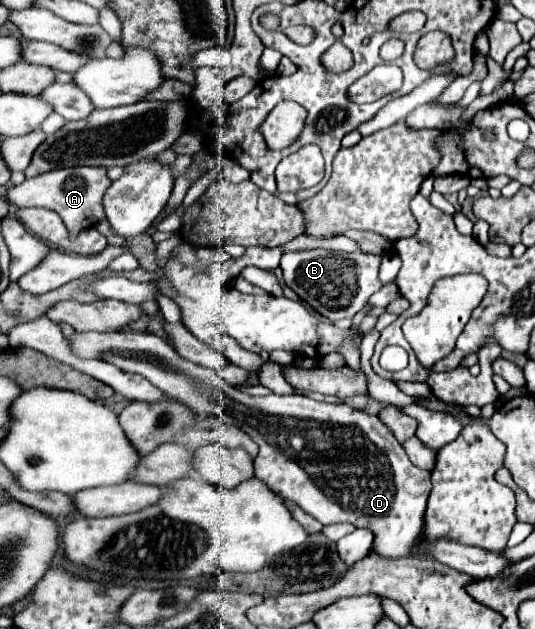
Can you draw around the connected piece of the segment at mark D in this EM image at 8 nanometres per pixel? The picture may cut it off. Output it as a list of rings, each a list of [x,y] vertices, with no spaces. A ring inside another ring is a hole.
[[[120,330],[120,332],[84,332],[74,334],[70,346],[82,358],[98,358],[126,372],[134,372],[150,380],[156,388],[166,392],[166,396],[186,404],[198,414],[212,414],[218,416],[224,424],[234,424],[244,430],[258,446],[260,452],[254,458],[254,476],[268,484],[268,488],[278,490],[286,500],[296,502],[304,512],[314,516],[322,524],[354,524],[356,528],[370,528],[374,534],[372,552],[386,558],[386,560],[400,560],[400,558],[418,558],[418,560],[436,560],[444,566],[460,570],[472,578],[494,578],[508,560],[502,558],[500,552],[488,552],[482,548],[466,546],[454,542],[450,538],[428,540],[426,536],[426,504],[430,496],[430,472],[410,464],[404,448],[390,436],[388,428],[372,414],[362,410],[354,410],[346,404],[326,404],[316,402],[306,396],[250,396],[230,384],[226,384],[212,368],[204,368],[180,358],[174,348],[160,336],[150,332],[134,332],[134,330]]]

